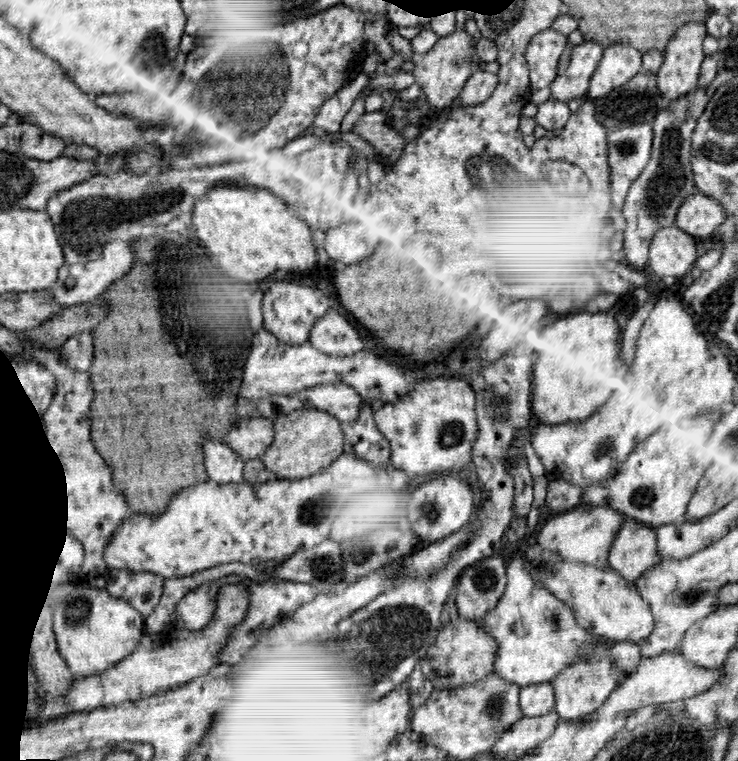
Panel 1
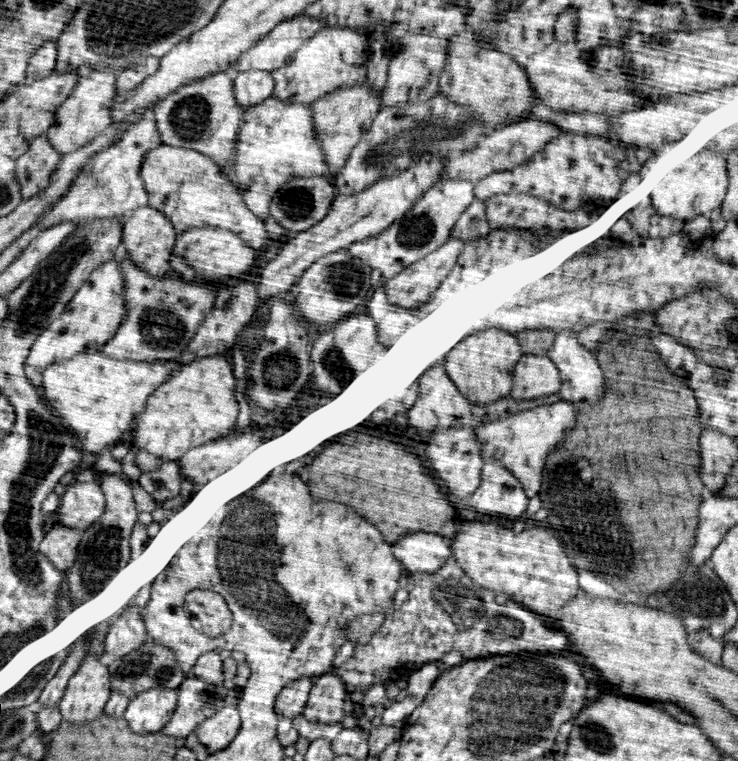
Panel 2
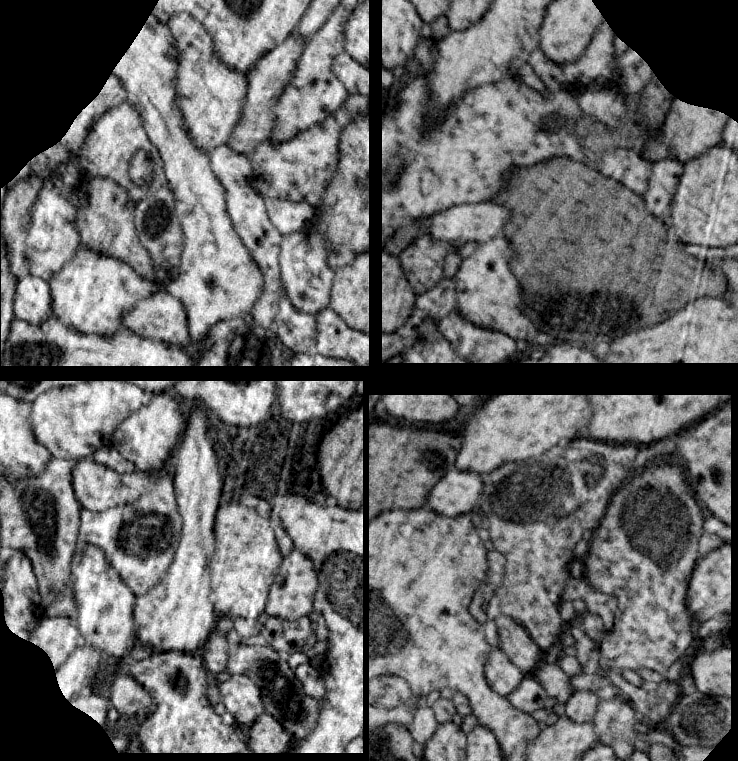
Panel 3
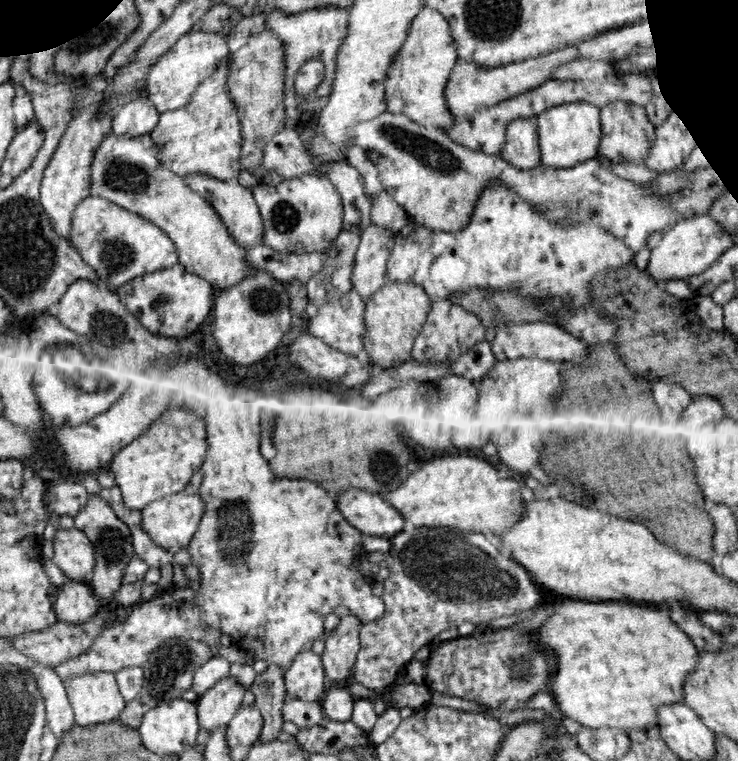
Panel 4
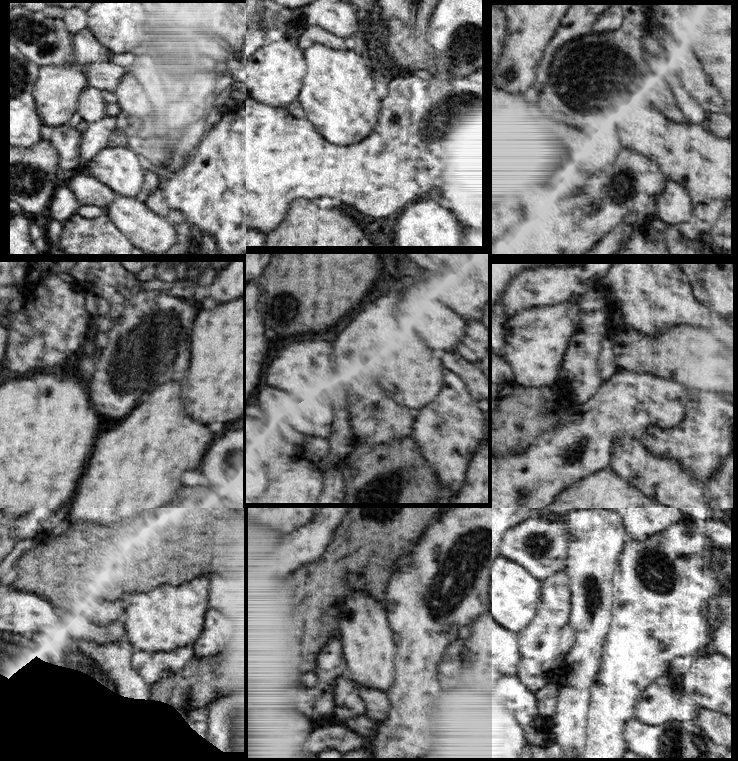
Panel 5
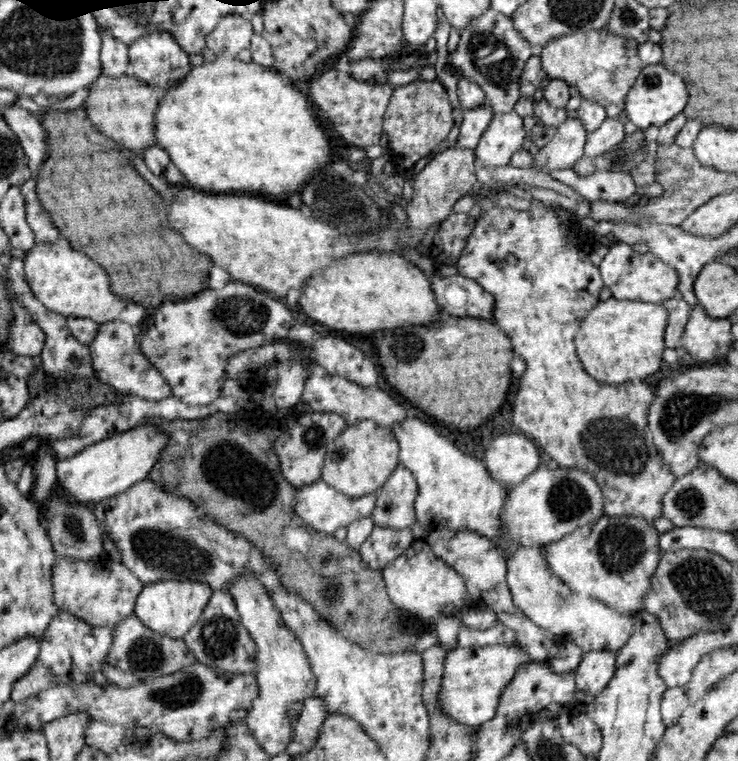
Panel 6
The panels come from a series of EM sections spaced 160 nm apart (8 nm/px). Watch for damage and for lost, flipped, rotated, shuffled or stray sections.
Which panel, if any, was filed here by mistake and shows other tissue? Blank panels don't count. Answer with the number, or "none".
none

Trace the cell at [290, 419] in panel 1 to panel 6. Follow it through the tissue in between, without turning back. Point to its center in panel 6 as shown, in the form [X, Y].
[365, 455]

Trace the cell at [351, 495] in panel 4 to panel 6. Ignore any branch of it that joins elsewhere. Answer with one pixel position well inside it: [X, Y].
[457, 294]

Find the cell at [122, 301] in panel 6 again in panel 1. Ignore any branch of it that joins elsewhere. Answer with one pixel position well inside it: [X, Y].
[19, 251]

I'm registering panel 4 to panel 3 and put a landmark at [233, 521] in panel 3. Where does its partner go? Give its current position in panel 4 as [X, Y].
[184, 416]

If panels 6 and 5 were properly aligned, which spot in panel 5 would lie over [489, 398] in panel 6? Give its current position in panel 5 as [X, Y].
[361, 233]

